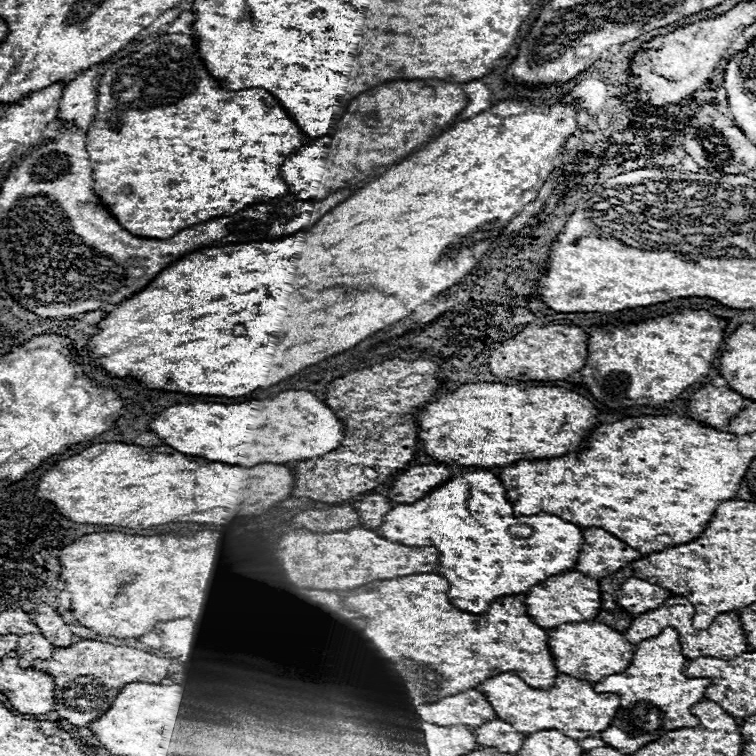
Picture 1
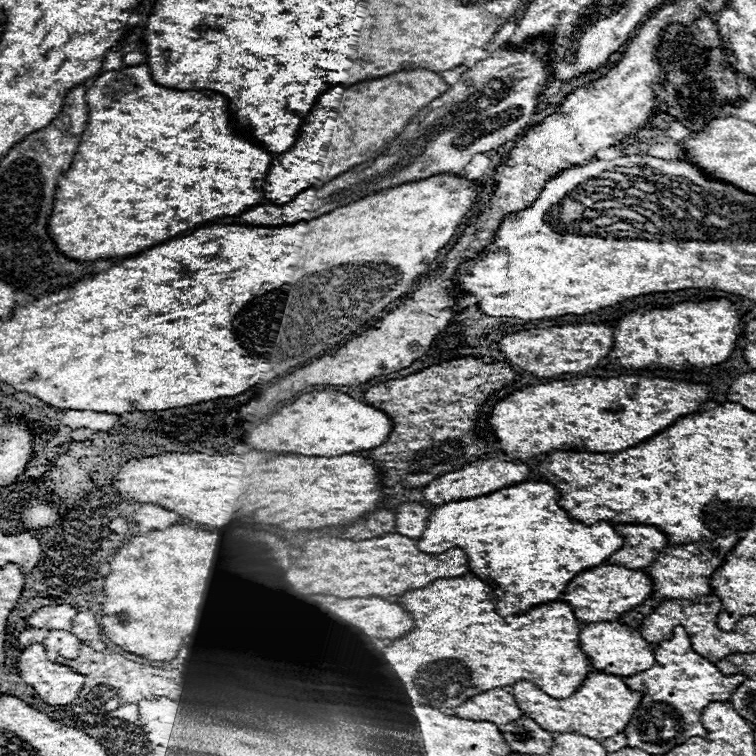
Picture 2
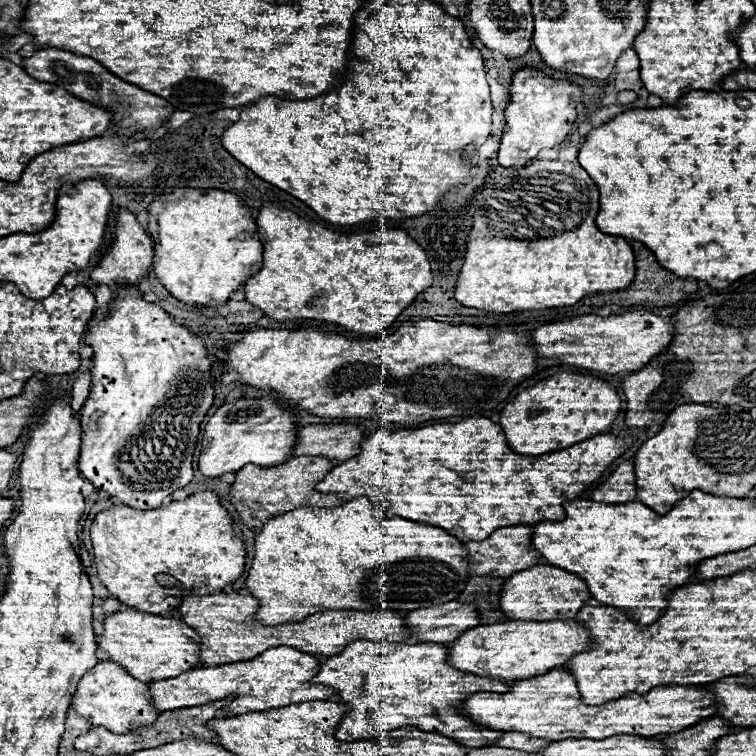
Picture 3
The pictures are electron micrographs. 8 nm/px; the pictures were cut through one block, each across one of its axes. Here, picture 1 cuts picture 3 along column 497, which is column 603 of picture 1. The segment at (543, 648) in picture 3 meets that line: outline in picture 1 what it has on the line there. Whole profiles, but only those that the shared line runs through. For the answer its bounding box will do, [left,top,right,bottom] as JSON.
[548,620,634,682]

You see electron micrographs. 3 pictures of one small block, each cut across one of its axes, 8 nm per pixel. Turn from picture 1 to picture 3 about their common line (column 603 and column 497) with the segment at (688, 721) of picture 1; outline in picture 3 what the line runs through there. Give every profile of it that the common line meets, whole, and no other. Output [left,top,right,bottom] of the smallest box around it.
[312,640,510,748]

